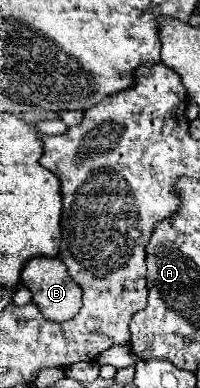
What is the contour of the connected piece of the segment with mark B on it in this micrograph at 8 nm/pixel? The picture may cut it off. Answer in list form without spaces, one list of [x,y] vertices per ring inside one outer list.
[[[34,257],[30,259],[24,269],[22,269],[22,277],[20,277],[20,283],[30,289],[32,293],[32,301],[36,303],[36,307],[40,309],[40,313],[48,319],[48,321],[54,321],[54,323],[62,323],[62,321],[68,321],[72,319],[80,307],[82,307],[82,289],[78,287],[78,283],[68,275],[64,263],[54,257]]]

